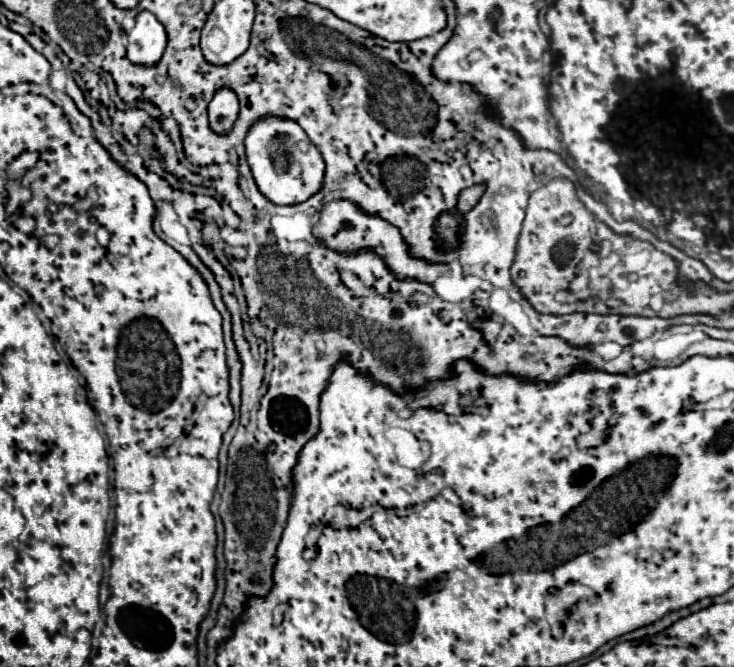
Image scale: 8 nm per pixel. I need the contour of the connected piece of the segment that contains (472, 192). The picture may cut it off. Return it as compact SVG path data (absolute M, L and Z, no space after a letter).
M469 187L469 189L465 189L463 195L459 195L459 203L457 203L461 213L469 211L469 207L473 207L479 201L481 195L483 195L483 187Z

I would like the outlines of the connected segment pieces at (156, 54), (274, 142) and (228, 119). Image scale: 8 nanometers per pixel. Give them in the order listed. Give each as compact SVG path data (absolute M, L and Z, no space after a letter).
M141 11L137 23L129 33L127 57L137 65L155 65L167 47L167 31L163 23L151 13Z
M269 115L255 121L245 137L245 149L259 191L275 205L295 205L307 201L323 185L323 157L309 141L301 125L293 119Z
M221 87L209 103L209 123L215 133L227 133L239 115L239 99L233 89Z

